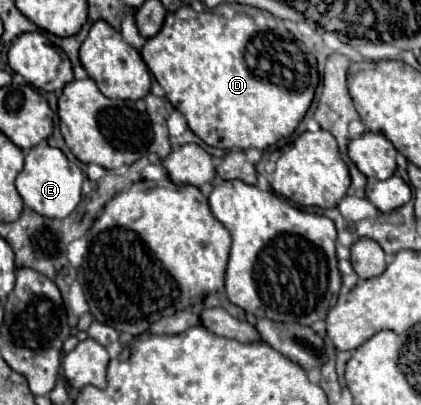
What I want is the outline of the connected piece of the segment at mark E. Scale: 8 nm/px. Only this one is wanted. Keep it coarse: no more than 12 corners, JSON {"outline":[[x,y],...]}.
{"outline":[[25,151],[17,191],[43,217],[67,217],[83,173],[63,151]]}

